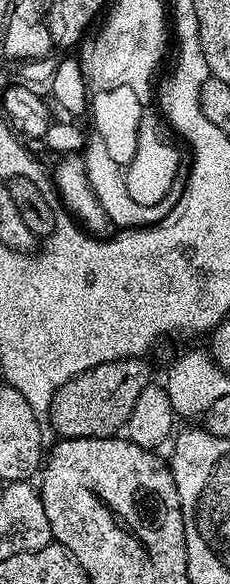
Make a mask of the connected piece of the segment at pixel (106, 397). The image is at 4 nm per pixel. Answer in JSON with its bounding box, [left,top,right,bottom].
[49,357,152,439]

